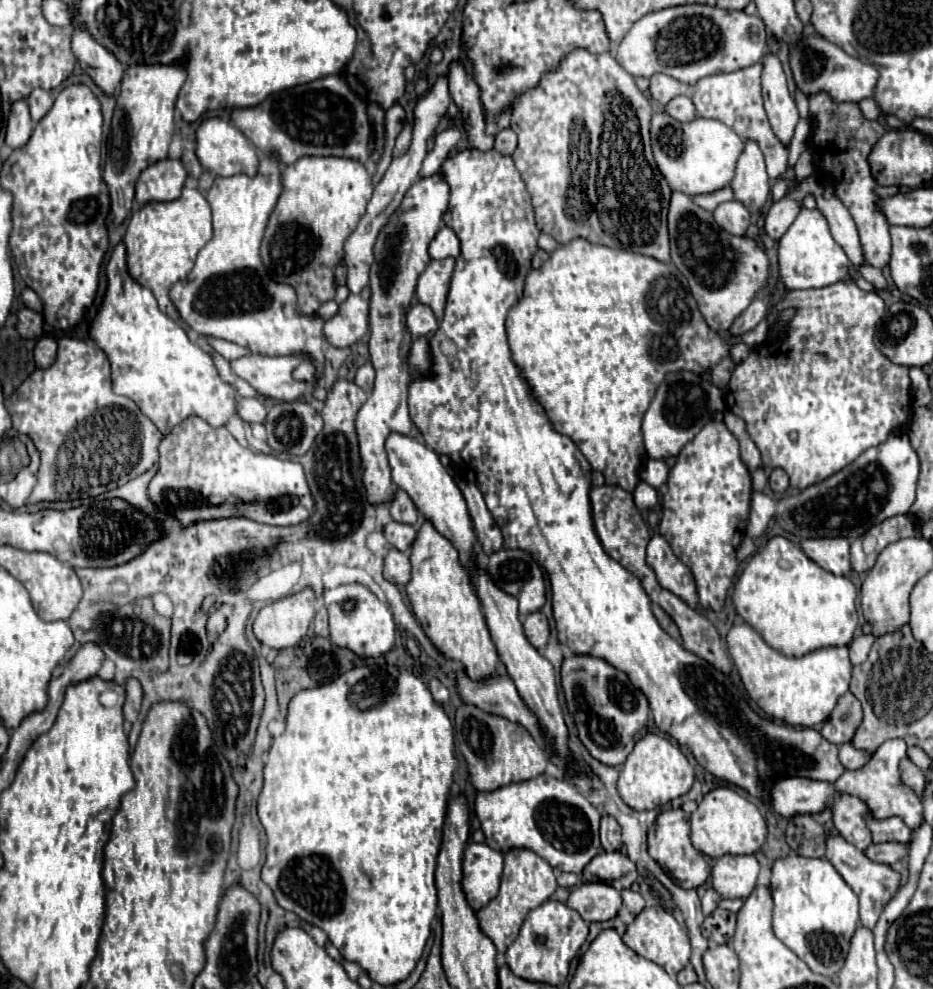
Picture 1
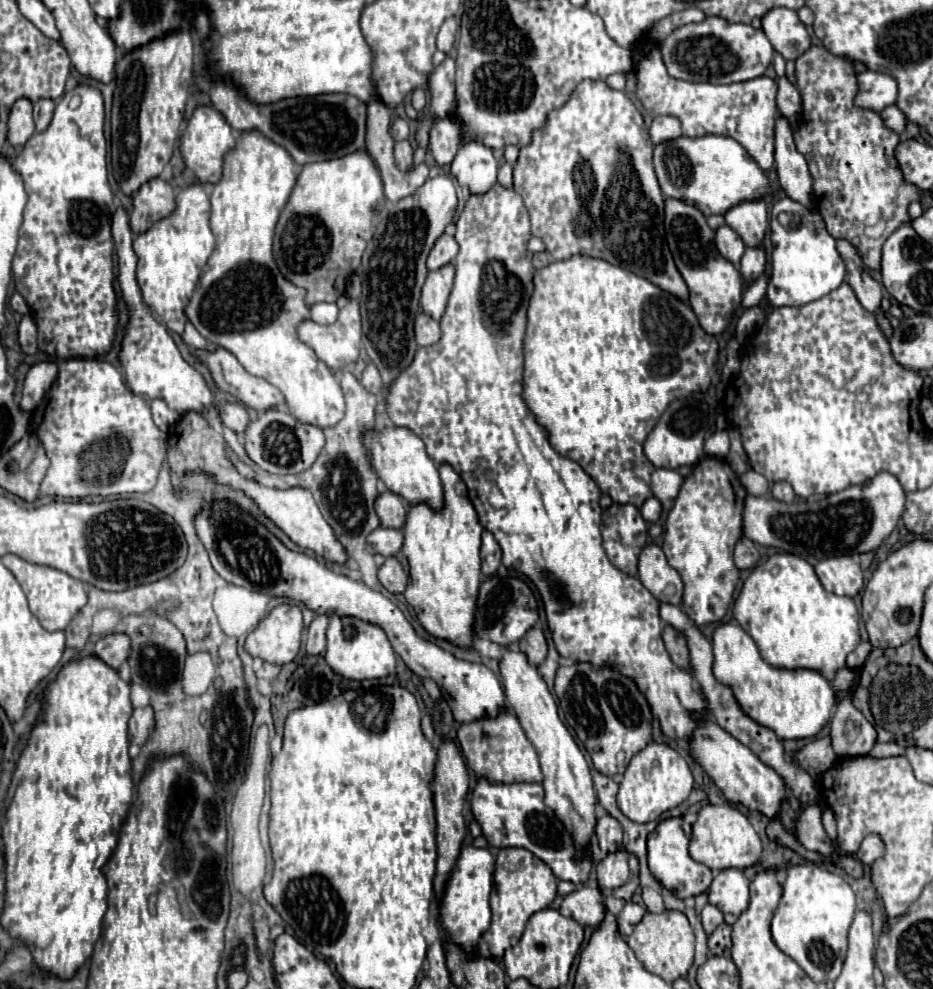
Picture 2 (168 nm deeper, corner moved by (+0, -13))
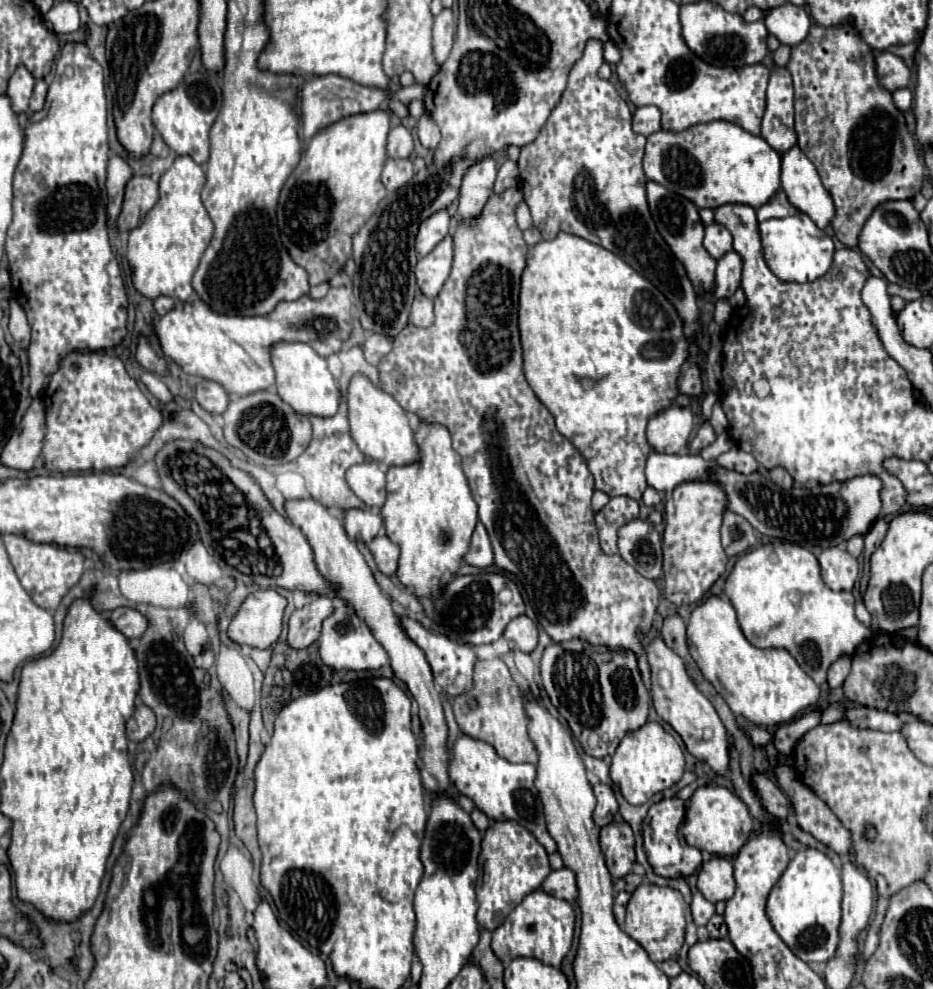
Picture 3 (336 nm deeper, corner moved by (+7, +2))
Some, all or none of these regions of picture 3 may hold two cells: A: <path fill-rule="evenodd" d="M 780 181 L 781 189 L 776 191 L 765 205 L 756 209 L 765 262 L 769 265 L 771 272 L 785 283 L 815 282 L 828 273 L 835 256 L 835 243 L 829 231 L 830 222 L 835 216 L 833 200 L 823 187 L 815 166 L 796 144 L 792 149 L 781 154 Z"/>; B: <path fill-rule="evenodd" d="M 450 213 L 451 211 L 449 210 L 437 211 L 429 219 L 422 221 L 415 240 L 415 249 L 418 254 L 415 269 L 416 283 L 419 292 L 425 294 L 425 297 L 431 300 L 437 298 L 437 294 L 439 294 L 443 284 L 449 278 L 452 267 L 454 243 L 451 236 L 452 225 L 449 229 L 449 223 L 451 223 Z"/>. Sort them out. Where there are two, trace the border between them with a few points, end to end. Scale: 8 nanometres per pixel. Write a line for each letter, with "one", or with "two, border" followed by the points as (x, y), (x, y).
A: two, border (781, 189), (786, 197), (818, 226), (828, 229)
B: two, border (450, 235), (447, 234), (426, 254), (418, 256)

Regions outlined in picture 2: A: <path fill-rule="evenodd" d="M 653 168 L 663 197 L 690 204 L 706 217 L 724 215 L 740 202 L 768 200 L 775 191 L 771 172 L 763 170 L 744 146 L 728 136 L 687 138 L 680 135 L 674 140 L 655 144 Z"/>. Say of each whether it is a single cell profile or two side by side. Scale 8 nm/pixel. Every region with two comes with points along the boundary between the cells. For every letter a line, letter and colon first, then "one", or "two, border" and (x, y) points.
A: one

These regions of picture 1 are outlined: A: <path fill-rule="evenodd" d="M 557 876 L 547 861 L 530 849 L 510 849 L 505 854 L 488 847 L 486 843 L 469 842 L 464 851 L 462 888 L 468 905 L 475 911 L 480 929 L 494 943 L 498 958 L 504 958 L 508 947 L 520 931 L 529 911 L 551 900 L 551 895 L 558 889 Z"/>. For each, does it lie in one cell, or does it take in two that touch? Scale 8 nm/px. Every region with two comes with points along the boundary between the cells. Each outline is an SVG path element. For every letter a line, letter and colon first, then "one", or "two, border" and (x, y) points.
A: two, border (503, 854), (498, 890), (491, 899), (475, 912)

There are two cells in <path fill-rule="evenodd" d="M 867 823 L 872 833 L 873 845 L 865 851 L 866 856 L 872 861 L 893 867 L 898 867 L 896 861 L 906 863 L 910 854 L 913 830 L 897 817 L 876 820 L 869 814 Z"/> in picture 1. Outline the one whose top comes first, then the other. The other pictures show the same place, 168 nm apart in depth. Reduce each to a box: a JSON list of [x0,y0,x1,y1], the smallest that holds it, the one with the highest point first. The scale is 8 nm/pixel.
[[867,814,913,844],[865,841,911,867]]

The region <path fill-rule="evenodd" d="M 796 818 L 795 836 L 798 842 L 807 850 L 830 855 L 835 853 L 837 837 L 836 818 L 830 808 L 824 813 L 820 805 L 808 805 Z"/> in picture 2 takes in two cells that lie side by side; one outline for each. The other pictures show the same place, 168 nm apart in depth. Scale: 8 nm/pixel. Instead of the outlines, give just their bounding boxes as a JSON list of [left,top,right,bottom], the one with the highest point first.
[[795,805,836,855],[822,807,837,842]]

